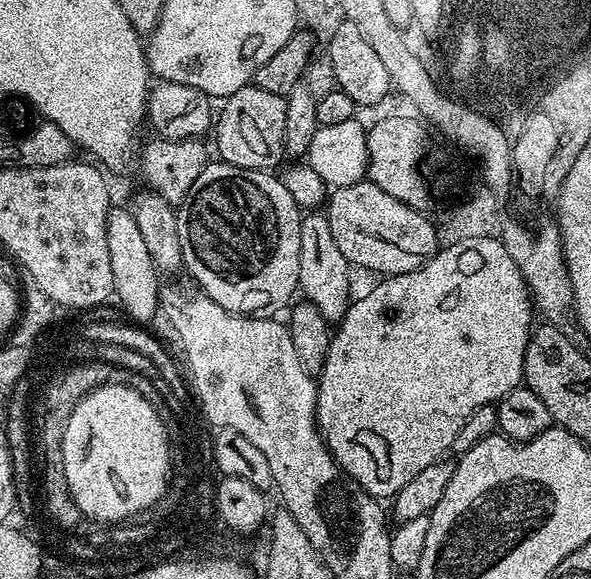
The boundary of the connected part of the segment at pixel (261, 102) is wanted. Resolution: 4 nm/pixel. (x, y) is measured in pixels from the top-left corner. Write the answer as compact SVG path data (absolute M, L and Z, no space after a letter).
M255 83L243 85L234 95L230 95L219 106L218 116L214 121L214 134L216 133L216 149L219 160L227 165L242 167L243 169L275 170L280 160L285 160L284 132L286 131L286 100L278 95L270 95L270 91L262 91Z

